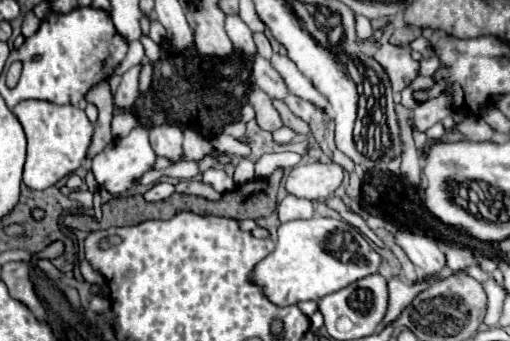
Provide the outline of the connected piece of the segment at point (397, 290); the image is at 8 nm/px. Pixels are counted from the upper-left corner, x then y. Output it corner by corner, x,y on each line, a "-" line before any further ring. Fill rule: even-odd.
392,278
388,282
388,290
390,290
390,306
388,306
388,312
386,312
386,318
382,322
384,324
390,324
392,320
396,320
400,316
400,312
414,300
414,296
418,292
422,292
424,288
428,288
428,282
418,282
418,284
406,284
402,282
400,278

